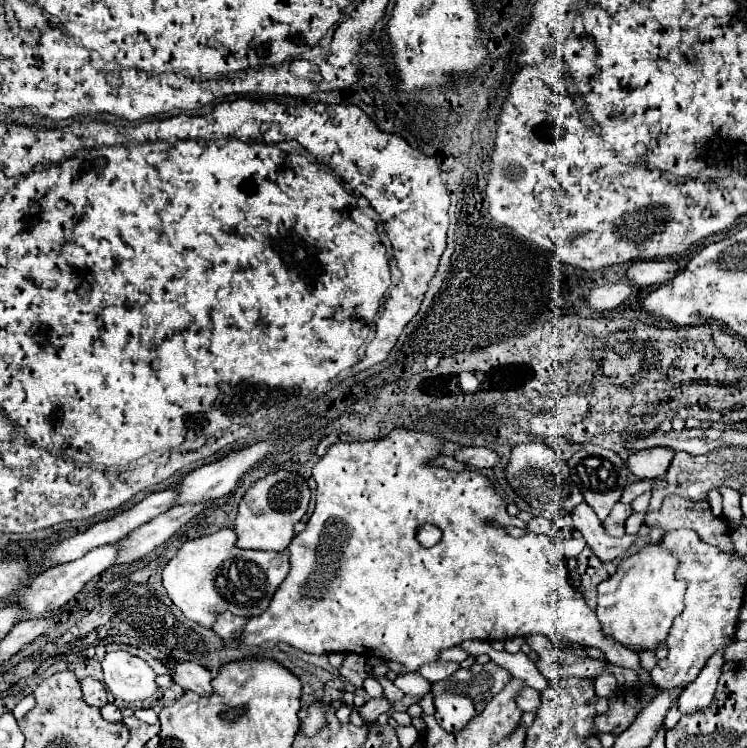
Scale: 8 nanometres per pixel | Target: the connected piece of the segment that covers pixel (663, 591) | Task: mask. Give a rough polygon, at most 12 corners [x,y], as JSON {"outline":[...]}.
{"outline":[[659,544],[597,588],[605,634],[655,652],[683,610],[679,560]]}

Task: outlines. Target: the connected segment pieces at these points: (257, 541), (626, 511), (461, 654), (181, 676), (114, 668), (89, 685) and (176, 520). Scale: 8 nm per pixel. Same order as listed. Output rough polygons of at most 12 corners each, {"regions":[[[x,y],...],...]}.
{"regions":[[[275,470],[241,498],[239,548],[285,550],[307,512],[305,478]],[[617,502],[601,522],[607,534],[623,536],[631,506]],[[463,648],[441,652],[439,660],[463,662],[469,654]],[[175,662],[171,678],[199,696],[213,692],[211,672],[197,662]],[[109,652],[103,682],[133,704],[157,692],[155,672],[129,652]],[[83,678],[83,700],[101,708],[107,704],[107,690],[95,678]],[[209,504],[173,506],[123,538],[119,564],[161,546]]]}

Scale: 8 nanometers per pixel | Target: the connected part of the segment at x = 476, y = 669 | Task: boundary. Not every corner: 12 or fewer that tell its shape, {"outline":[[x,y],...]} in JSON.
{"outline":[[489,662],[431,684],[435,720],[457,732],[511,680]]}

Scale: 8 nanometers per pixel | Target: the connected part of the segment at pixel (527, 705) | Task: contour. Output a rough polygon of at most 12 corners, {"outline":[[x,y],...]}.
{"outline":[[519,688],[515,702],[523,712],[537,712],[539,692]]}

